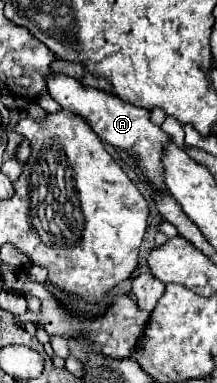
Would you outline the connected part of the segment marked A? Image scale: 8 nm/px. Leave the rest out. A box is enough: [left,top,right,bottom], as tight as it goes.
[46,74,168,188]

